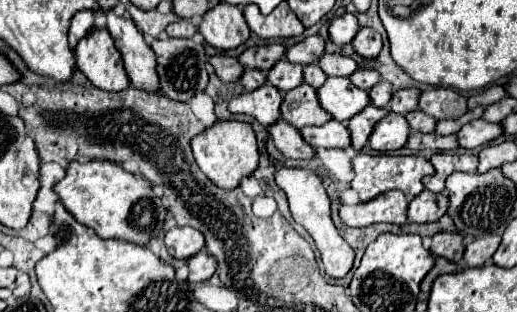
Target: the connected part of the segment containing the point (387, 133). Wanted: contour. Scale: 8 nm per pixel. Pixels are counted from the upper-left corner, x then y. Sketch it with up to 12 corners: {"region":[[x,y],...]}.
{"region":[[387,114],[375,124],[369,146],[399,150],[409,132],[403,116]]}

